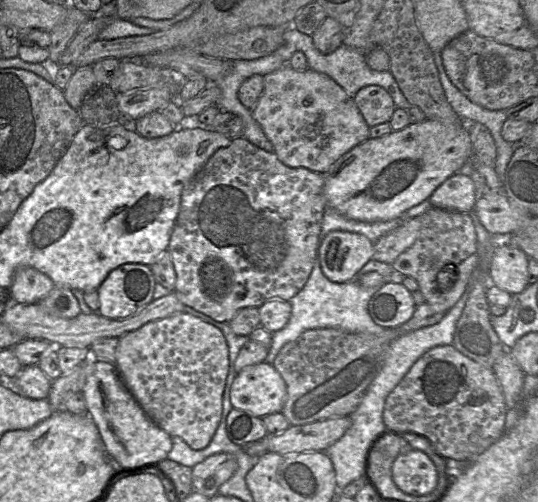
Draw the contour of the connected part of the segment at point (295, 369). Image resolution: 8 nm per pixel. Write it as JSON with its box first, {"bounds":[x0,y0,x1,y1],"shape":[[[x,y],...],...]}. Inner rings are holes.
{"bounds":[272,303,445,426],"shape":[[[423,303],[416,306],[408,321],[399,327],[388,327],[380,334],[353,333],[337,328],[304,331],[286,343],[272,363],[286,383],[287,398],[281,413],[291,426],[350,416],[381,370],[391,344],[403,334],[438,323],[445,314],[438,307]]]}

